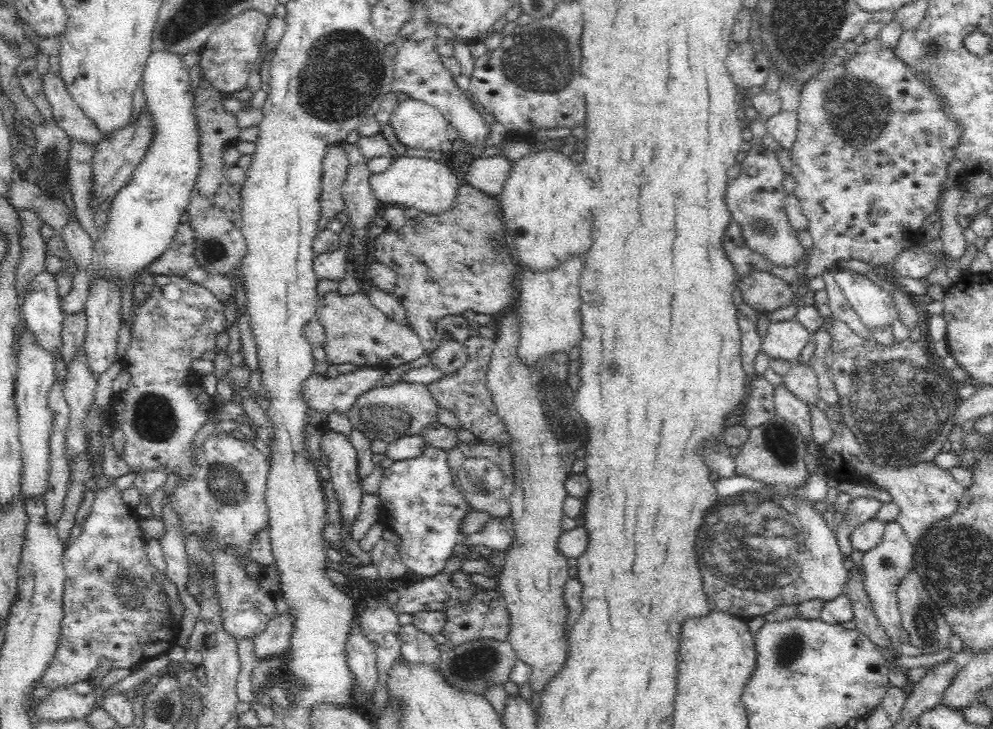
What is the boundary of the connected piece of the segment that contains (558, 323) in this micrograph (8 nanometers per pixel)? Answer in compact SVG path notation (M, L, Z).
M568 257L556 269L535 272L521 268L517 317L519 318L520 341L517 349L519 359L525 365L535 365L541 357L558 352L570 352L582 341L580 280L583 259Z

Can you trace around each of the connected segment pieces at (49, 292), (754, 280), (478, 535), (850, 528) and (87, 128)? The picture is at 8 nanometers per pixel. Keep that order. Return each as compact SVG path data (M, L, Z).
M40 272L29 283L29 292L21 302L24 325L34 333L38 345L52 356L61 350L62 320L56 274Z
M756 270L750 275L744 276L738 282L738 289L741 291L743 303L760 313L769 314L782 307L791 305L800 308L804 305L811 306L814 304L814 291L808 292L804 297L799 296L797 292L792 291L790 284L764 270Z
M510 517L490 519L478 532L462 536L460 545L468 547L482 545L492 551L507 553L513 544L514 535L514 525Z
M859 496L850 499L845 506L843 520L836 524L837 544L841 555L849 556L852 552L851 534L855 531L856 526L860 526L867 520L874 519L876 510L884 502L870 496Z
M48 72L43 79L43 91L50 105L54 124L64 130L69 140L87 142L97 148L103 135L67 91L64 81Z

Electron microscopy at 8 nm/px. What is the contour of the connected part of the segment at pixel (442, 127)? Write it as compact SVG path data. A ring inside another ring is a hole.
M409 98L398 102L396 108L392 111L392 116L389 118L389 126L392 128L394 135L400 144L406 148L418 148L418 150L440 150L440 145L446 142L447 128L449 122L445 116L433 106Z

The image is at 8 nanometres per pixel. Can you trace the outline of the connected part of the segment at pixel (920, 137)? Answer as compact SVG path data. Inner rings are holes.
M872 39L866 41L864 46L858 47L856 56L852 56L846 66L828 67L828 70L821 70L817 77L813 77L802 87L802 100L797 111L797 137L790 151L793 167L791 175L795 180L793 194L798 198L803 213L808 218L807 229L812 234L814 250L810 254L808 268L805 269L804 276L796 284L802 283L803 279L814 276L821 276L824 270L834 266L836 262L843 262L848 259L856 259L862 262L870 262L870 265L882 265L891 262L900 252L904 251L906 242L915 243L921 240L921 228L928 214L936 211L938 204L938 194L940 194L940 184L946 180L946 170L948 164L955 156L956 144L962 132L958 131L958 123L954 119L946 117L942 111L941 102L936 97L936 93L930 91L928 85L920 83L914 77L913 69L905 66L900 59L894 57L892 49L882 48L882 41Z

